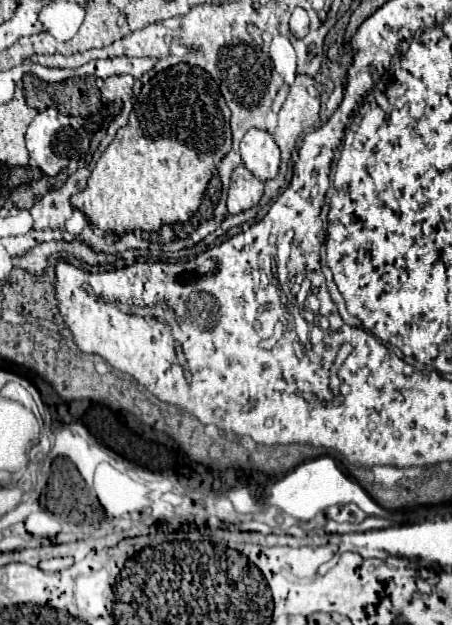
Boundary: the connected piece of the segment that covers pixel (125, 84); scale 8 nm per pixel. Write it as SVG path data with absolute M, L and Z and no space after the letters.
M130 75L108 77L100 87L102 99L106 99L106 101L128 101L132 97L132 83L134 83L134 79Z

